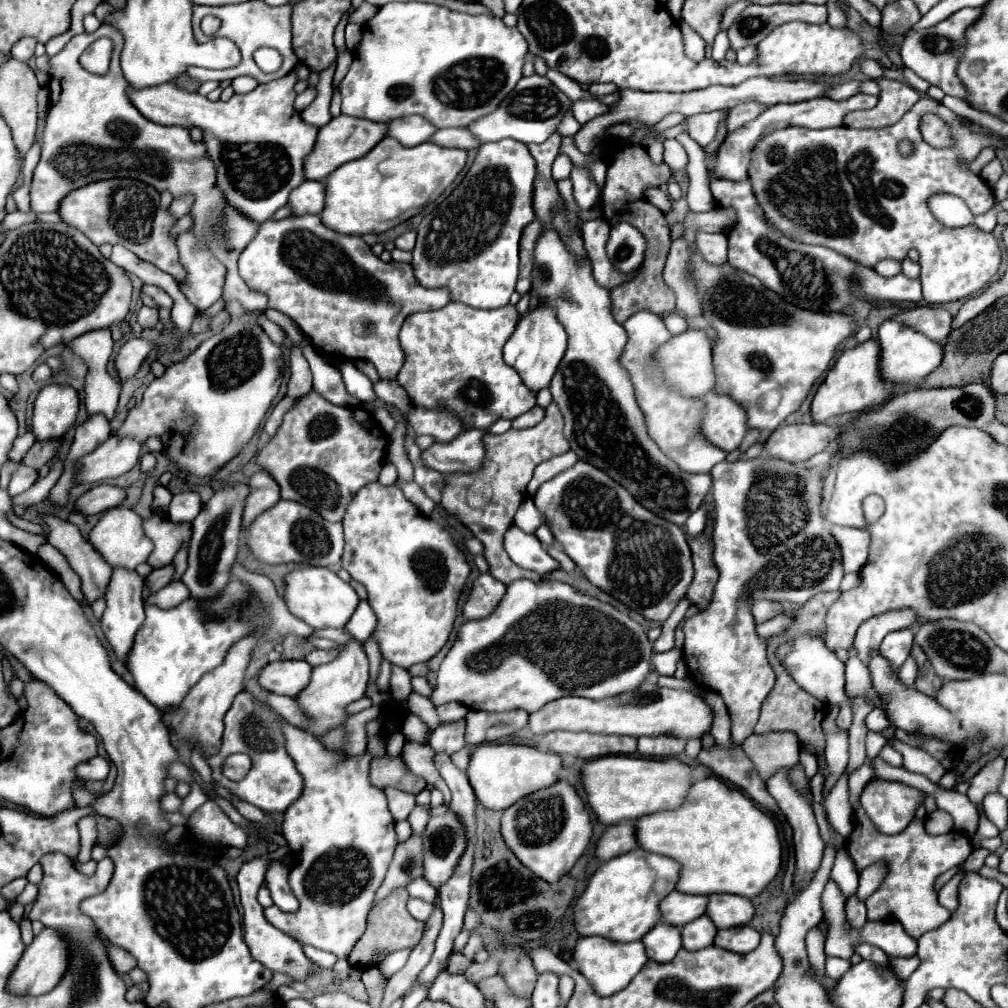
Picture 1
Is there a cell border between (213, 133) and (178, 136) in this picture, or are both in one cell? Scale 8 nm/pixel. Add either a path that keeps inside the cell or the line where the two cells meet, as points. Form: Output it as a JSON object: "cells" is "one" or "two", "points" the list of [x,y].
{"cells":"two","points":[[203,140],[206,142],[208,155],[217,165],[217,186],[222,190],[222,193],[225,193],[228,203],[233,208],[239,209]]}

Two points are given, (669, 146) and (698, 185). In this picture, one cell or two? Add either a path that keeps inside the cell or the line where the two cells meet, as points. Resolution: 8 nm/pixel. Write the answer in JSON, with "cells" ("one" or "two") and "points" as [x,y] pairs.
{"cells":"two","points":[[677,138],[678,143],[680,143],[680,145],[684,147],[686,153],[688,154],[689,161],[688,166],[687,168],[685,168],[685,170]]}

